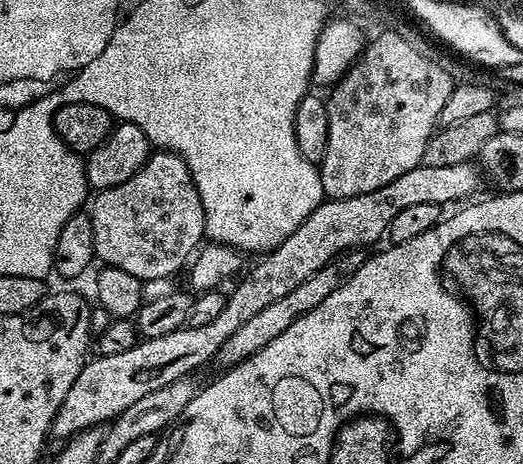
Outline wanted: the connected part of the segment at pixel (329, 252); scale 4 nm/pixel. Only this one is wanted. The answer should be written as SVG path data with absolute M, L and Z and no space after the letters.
M473 162L460 165L422 163L372 193L364 193L360 197L326 199L312 213L308 213L305 221L281 245L265 252L259 258L262 260L233 284L234 292L231 290L227 294L224 309L214 320L208 321L208 325L187 325L172 333L164 333L164 337L142 339L124 353L112 357L98 355L87 361L80 369L80 377L72 381L72 389L68 389L60 404L50 426L51 436L55 440L67 441L82 430L109 424L120 413L124 413L128 405L136 405L140 397L155 389L164 389L164 385L172 385L172 381L182 375L193 376L197 367L204 366L209 359L217 356L224 341L228 341L228 337L232 337L240 325L252 321L252 317L256 317L256 313L262 312L267 305L292 293L292 289L308 281L312 273L320 273L320 269L324 269L324 265L331 263L337 255L343 251L357 251L372 246L381 235L383 238L389 232L393 219L411 205L447 205L469 200L473 196L470 194L478 187L478 175L480 177L479 168Z

